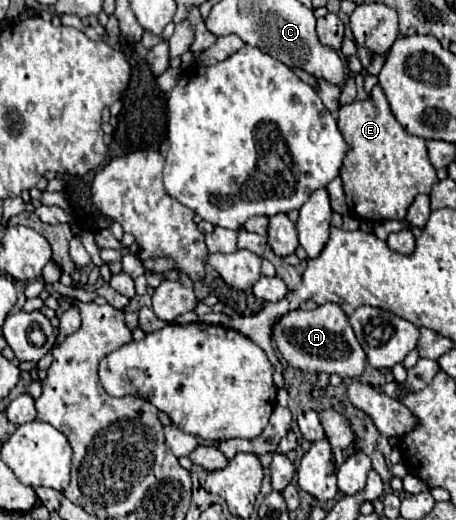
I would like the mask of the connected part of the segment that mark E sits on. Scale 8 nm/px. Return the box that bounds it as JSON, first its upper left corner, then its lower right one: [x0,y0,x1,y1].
[339,85,439,221]

